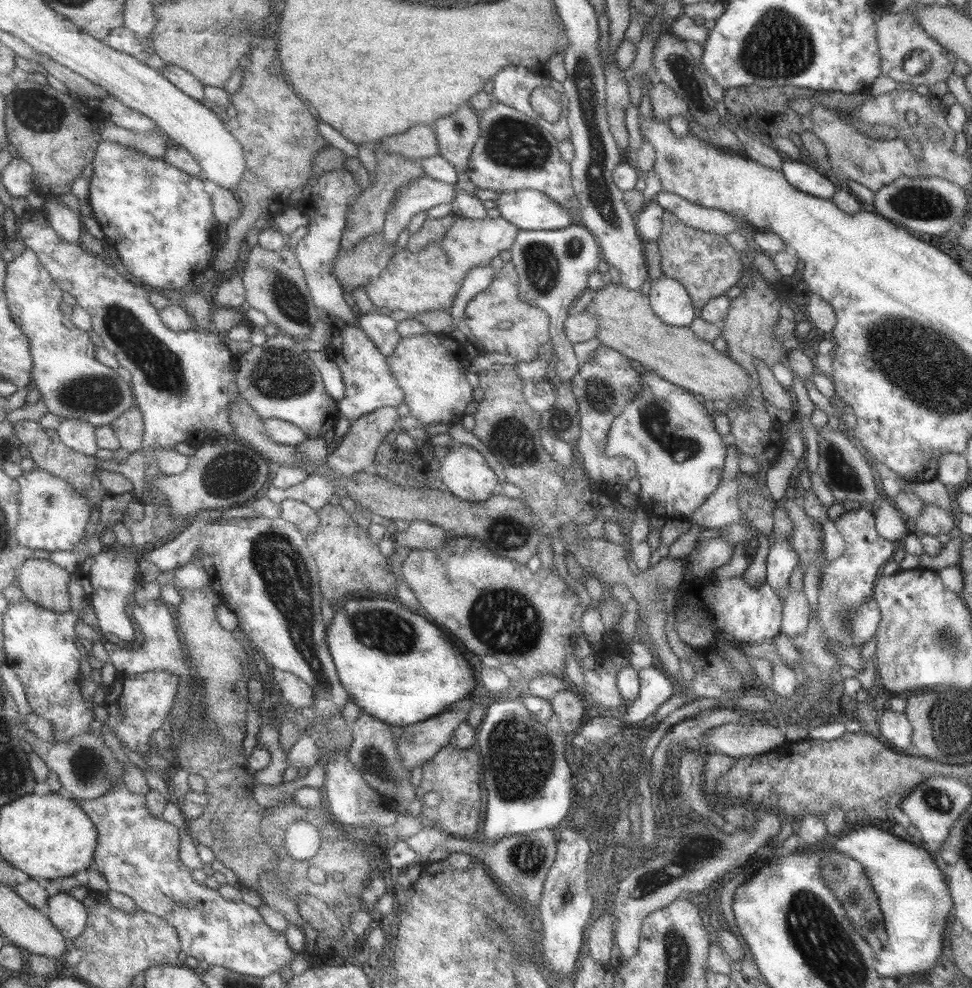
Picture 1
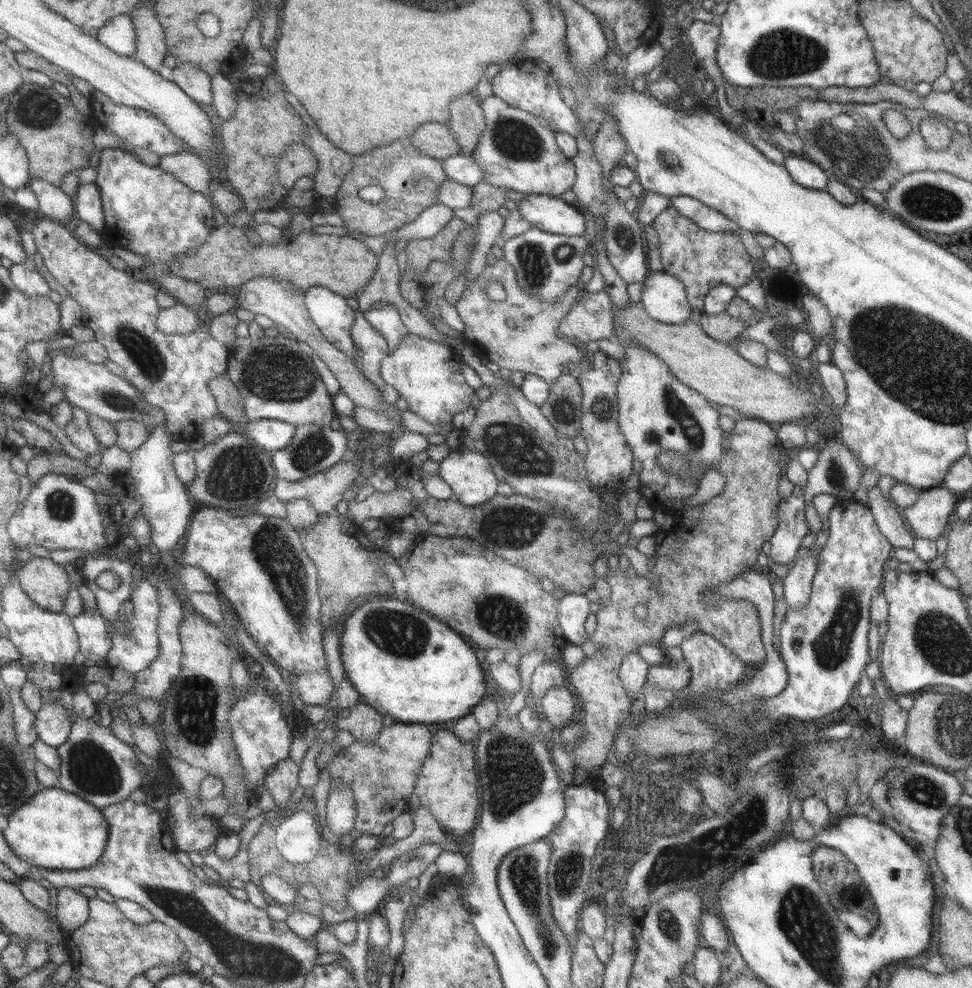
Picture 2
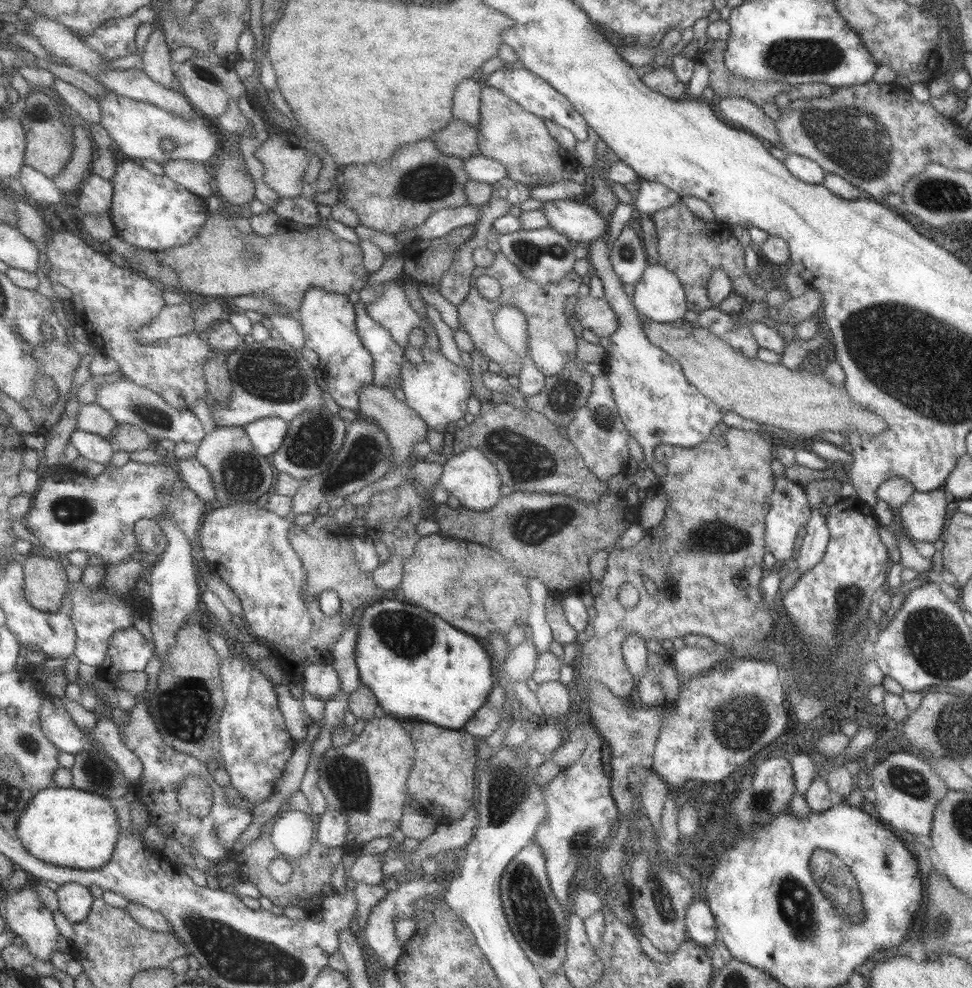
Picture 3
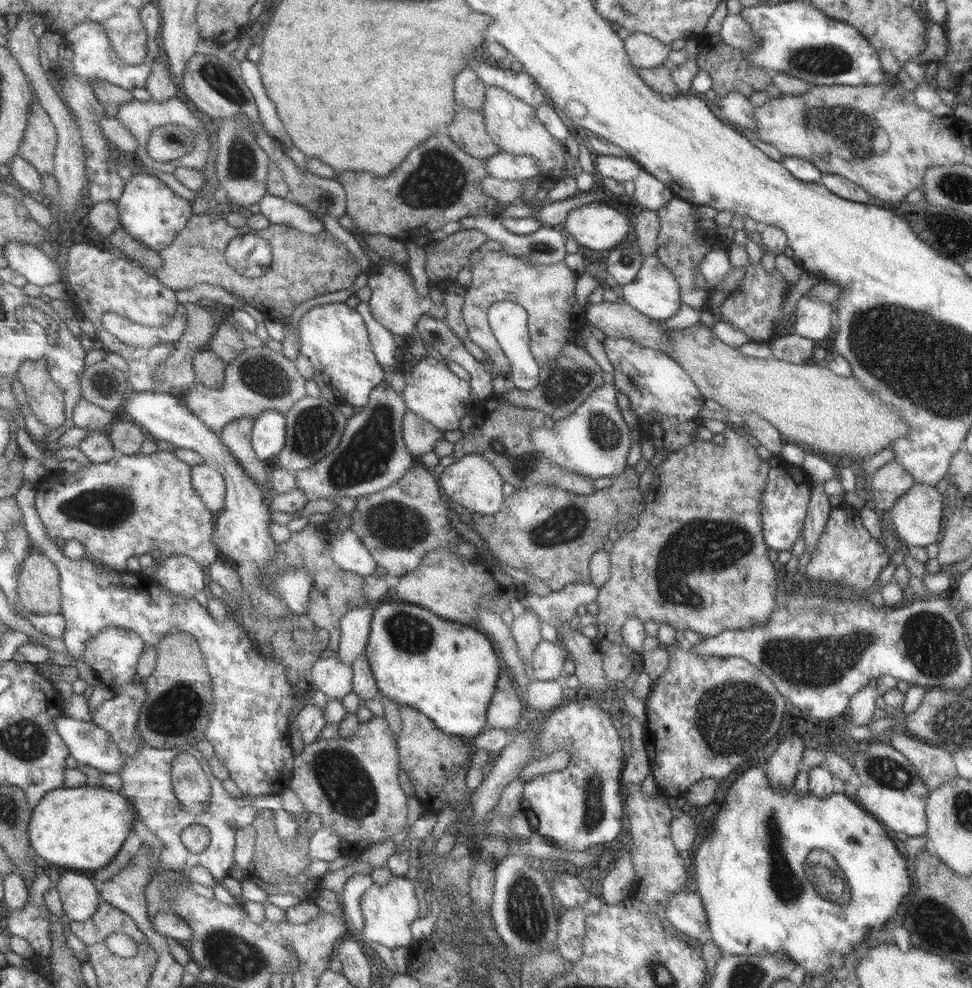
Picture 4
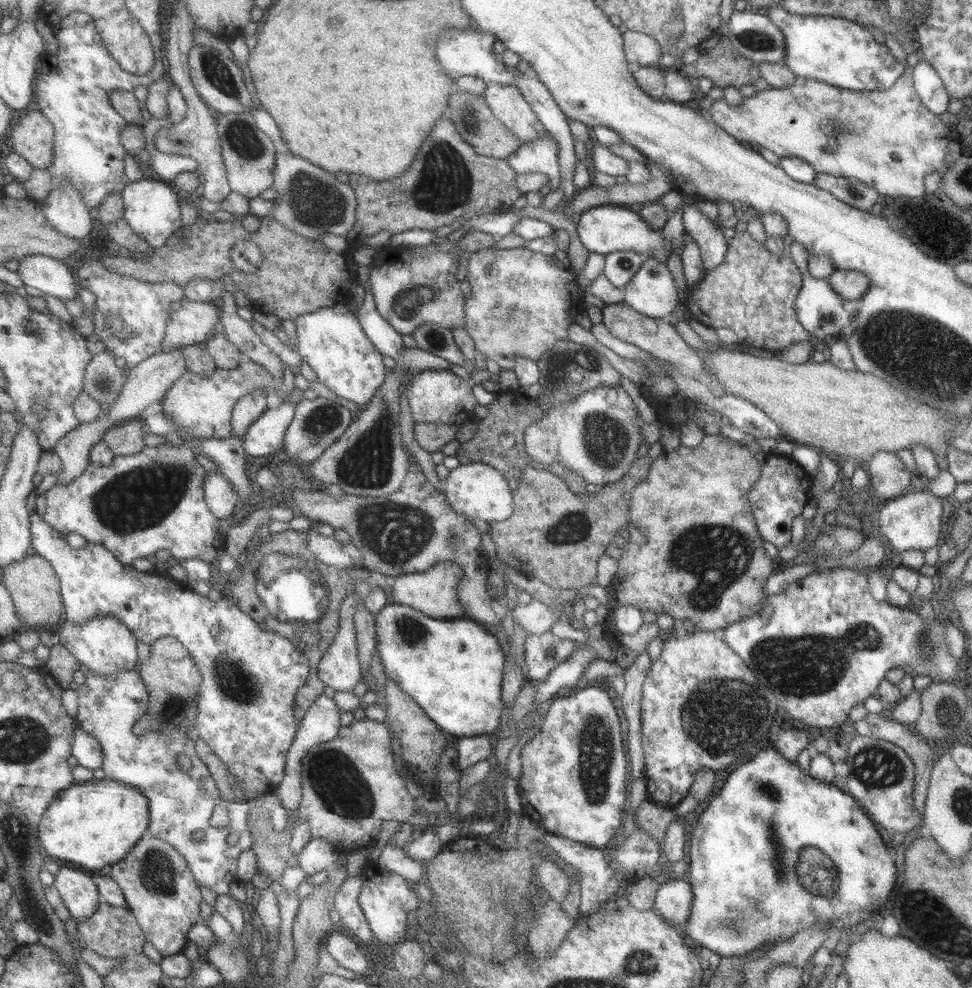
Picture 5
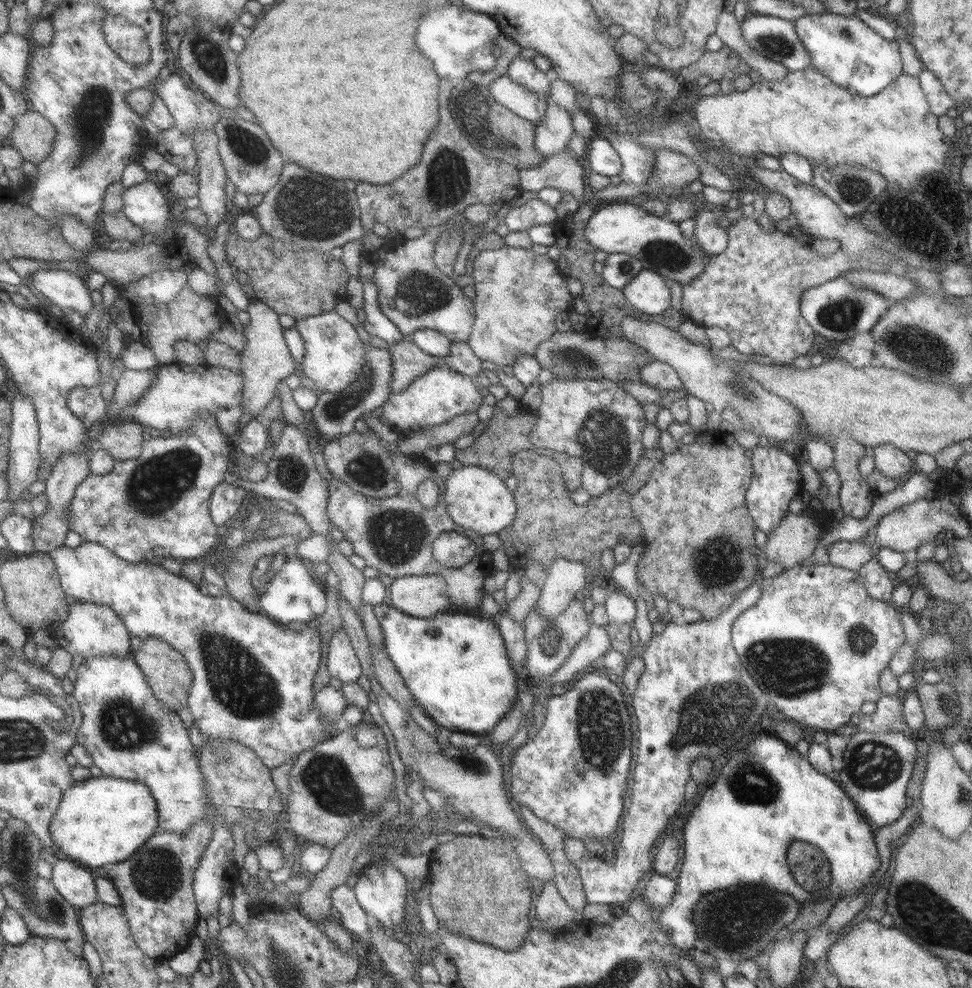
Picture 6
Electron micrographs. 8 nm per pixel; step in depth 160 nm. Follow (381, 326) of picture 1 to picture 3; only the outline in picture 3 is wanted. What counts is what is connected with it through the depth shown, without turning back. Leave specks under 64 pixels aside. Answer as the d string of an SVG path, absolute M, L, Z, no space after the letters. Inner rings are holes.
M391 279L384 282L384 287L386 291L383 296L379 297L377 302L367 305L367 310L379 324L383 325L403 348L407 350L410 346L410 336L411 333L417 327L422 326L421 316L411 308L411 302L405 294L405 290L401 287L403 285L401 279Z

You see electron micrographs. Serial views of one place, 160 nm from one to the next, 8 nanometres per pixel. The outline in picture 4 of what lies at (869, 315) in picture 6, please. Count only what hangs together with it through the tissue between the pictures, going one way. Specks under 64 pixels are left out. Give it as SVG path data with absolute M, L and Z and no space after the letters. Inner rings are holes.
M804 294L795 305L791 331L819 342L831 330L829 314L832 311L831 304L823 304Z

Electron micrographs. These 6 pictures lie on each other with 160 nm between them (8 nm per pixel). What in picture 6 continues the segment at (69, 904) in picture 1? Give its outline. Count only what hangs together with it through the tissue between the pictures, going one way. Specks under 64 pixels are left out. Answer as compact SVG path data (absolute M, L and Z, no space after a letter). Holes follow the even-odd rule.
M57 860L51 879L57 890L80 912L99 901L95 876L81 864L77 866L74 860Z

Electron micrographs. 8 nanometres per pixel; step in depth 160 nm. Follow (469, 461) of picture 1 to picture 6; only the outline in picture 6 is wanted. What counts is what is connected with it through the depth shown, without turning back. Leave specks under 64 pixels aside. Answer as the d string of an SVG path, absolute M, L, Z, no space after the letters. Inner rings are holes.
M464 466L454 470L446 479L446 504L451 518L465 528L476 530L480 535L499 534L518 517L518 504L514 492L499 474L481 466Z

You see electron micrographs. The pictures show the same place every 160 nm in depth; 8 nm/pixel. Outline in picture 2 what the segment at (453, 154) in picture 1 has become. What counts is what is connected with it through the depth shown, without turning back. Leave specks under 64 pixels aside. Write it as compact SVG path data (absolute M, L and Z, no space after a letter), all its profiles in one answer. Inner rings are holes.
M476 93L463 95L451 102L450 129L460 144L460 154L472 156L483 131L486 114ZM488 182L475 183L472 186L473 191L473 202L471 205L471 212L469 214L463 214L461 218L465 220L471 220L469 225L479 228L478 220L481 214L485 211L496 211L501 208L501 204L507 200L505 192L509 191L510 188L499 188L497 189Z

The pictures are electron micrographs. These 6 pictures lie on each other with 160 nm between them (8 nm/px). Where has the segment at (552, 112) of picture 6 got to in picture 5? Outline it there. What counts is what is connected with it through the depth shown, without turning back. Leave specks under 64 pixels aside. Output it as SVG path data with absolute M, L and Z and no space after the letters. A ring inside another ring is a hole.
M550 132L544 138L521 145L506 161L518 175L540 172L550 178L550 184L557 187L560 182L558 146Z

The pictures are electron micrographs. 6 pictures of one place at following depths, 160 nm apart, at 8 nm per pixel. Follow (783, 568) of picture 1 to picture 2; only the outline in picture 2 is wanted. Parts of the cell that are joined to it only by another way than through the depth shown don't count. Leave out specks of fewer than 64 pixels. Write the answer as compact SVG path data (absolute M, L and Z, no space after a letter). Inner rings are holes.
M791 494L778 503L778 525L771 536L768 556L776 565L788 565L797 558L799 542L807 532L801 496Z

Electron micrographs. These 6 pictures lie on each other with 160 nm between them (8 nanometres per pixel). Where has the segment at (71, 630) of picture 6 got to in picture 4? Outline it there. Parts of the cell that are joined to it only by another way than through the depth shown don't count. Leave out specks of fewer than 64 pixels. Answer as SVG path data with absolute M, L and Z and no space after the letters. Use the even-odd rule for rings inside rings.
M111 626L103 629L94 640L88 642L88 649L83 660L87 661L98 672L98 676L104 684L121 687L135 682L137 666L139 666L143 652L145 652L145 645L143 637L139 636L137 632Z

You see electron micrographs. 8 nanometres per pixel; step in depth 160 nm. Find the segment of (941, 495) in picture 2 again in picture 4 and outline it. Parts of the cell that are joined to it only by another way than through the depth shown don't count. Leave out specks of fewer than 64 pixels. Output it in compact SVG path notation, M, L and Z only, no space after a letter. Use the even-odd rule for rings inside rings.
M914 483L884 515L901 543L907 547L925 547L937 540L937 534L943 527L939 523L941 522L941 510L943 508L941 502L940 493L937 492L935 487Z

